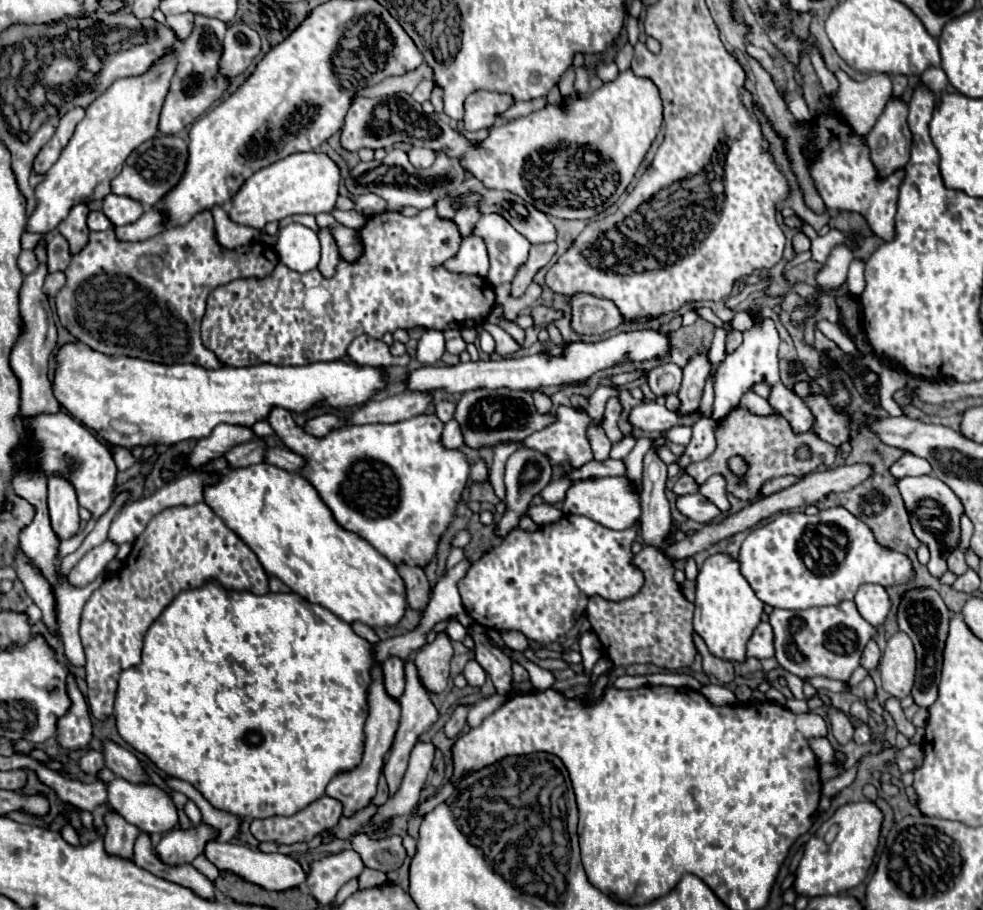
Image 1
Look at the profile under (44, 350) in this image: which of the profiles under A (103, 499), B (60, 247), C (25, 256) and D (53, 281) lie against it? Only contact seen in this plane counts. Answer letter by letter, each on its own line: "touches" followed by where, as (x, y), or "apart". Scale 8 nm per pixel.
A: touches (41, 414)
B: touches (46, 254)
C: touches (37, 263)
D: touches (43, 286)

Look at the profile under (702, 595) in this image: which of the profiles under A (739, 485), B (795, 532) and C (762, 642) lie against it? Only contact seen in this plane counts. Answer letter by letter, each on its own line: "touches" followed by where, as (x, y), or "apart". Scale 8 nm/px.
A: apart
B: touches (749, 583)
C: touches (751, 636)

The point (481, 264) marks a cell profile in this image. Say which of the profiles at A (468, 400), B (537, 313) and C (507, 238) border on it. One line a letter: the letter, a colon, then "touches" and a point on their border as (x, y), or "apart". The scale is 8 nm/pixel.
A: apart
B: apart
C: touches (486, 252)

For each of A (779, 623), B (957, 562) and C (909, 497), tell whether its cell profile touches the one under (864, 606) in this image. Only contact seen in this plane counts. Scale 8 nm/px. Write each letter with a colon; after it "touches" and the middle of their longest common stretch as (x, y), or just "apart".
A: touches (861, 614)
B: apart
C: apart

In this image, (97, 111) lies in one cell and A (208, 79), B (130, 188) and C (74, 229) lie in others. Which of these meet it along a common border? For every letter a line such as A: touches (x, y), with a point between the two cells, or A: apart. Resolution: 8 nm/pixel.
A: touches (168, 91)
B: touches (127, 157)
C: touches (70, 211)

